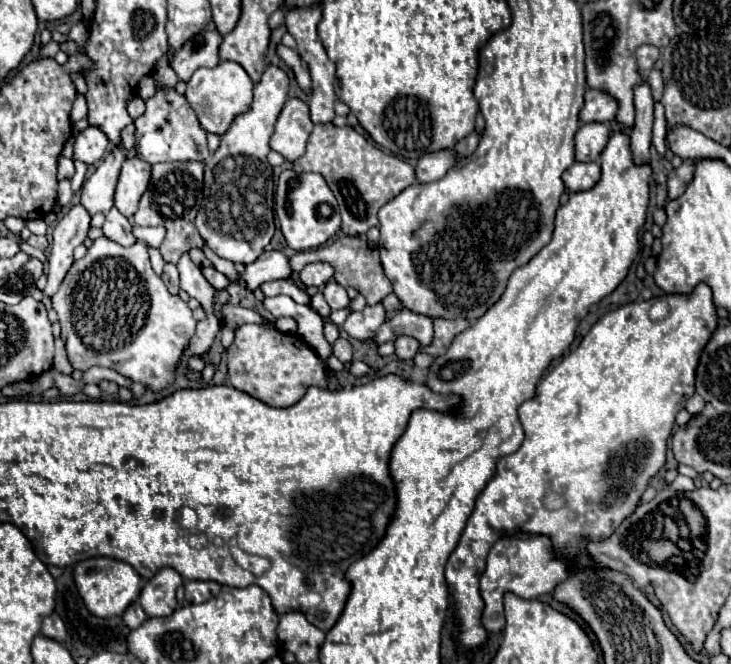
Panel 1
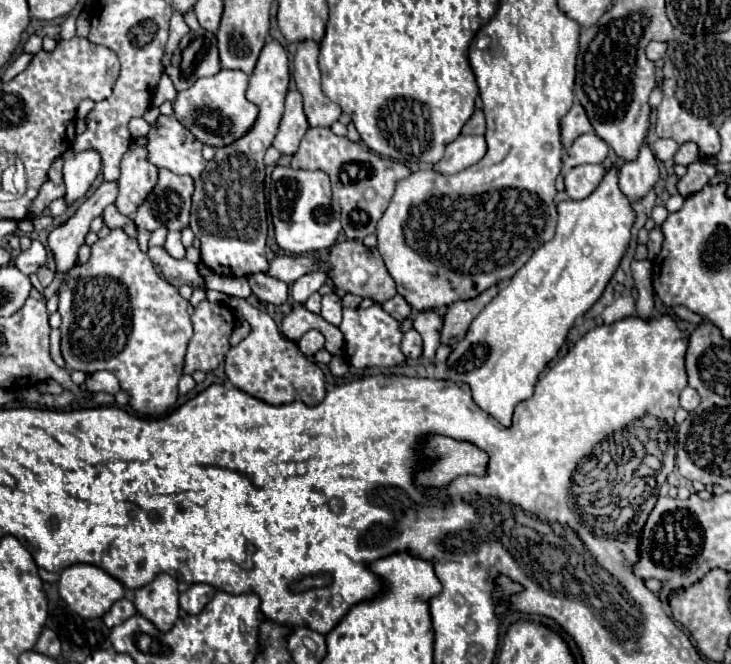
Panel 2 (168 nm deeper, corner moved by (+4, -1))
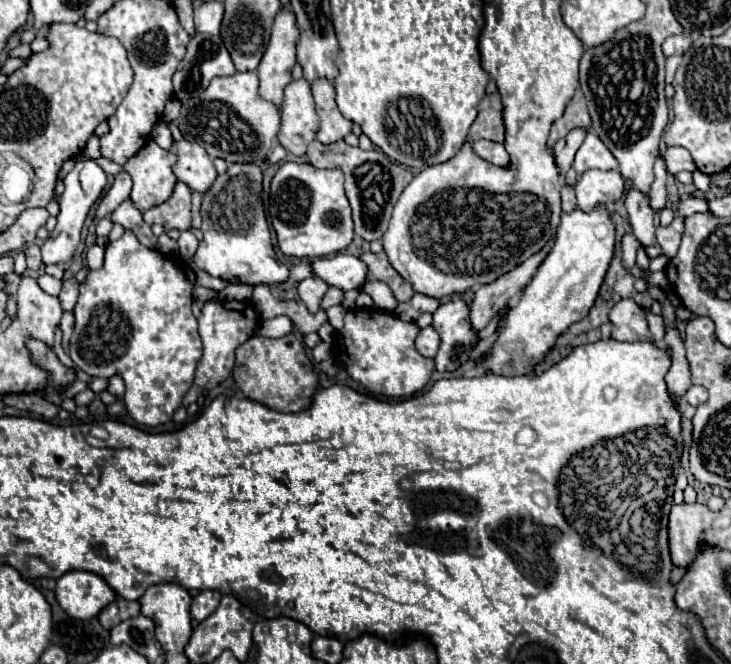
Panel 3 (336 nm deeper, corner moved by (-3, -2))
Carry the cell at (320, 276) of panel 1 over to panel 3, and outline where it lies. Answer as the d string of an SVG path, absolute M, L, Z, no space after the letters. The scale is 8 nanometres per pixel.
M309 277L299 283L299 297L307 305L309 313L319 311L319 305L321 305L321 299L323 299L327 287L329 285L323 283L323 279L319 279L319 277Z

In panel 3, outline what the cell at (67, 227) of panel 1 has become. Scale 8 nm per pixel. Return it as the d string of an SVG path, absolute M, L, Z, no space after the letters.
M121 171L117 177L115 177L115 181L113 181L113 185L111 185L111 189L105 193L105 197L101 199L101 203L99 203L99 207L97 207L97 219L103 219L103 217L109 217L125 199L129 199L129 195L131 195L131 177L129 177L129 173L127 171Z

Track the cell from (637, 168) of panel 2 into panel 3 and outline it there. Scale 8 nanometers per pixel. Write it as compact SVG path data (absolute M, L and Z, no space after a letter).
M631 189L625 195L625 205L629 211L629 223L633 229L635 239L643 245L655 245L655 225L653 225L653 211L649 207L649 197L647 195L639 195L639 191Z

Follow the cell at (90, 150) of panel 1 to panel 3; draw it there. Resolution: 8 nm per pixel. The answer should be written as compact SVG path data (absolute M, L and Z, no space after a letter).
M87 159L87 161L77 161L75 169L65 177L63 183L65 183L65 191L63 191L61 201L59 201L61 211L57 215L57 225L51 231L49 239L43 243L43 263L45 265L65 263L73 257L73 253L77 251L79 241L81 241L81 229L85 225L87 213L93 207L93 203L101 197L101 193L107 185L107 175L93 159Z

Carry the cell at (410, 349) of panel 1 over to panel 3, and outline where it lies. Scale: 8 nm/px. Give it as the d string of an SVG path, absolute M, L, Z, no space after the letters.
M425 327L425 329L421 329L421 333L417 337L417 351L423 357L435 357L439 343L441 343L439 333L433 327Z

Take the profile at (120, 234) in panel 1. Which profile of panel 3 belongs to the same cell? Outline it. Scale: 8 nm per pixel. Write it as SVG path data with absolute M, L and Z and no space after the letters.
M131 199L123 201L123 203L111 213L111 221L123 225L123 227L129 229L129 231L133 231L135 237L137 237L145 247L151 247L151 249L157 247L157 237L151 233L151 227L143 221L141 211L133 205Z

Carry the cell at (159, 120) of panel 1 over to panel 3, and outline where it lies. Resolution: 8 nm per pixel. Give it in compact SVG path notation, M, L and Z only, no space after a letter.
M179 141L177 147L177 163L173 167L179 181L189 185L193 191L205 193L217 179L217 171L213 167L213 159L199 147L197 143Z

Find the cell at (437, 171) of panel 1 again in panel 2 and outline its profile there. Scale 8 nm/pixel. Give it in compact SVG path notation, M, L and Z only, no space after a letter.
M458 136L456 142L446 146L446 154L434 164L438 174L456 174L472 164L476 164L486 154L484 136Z

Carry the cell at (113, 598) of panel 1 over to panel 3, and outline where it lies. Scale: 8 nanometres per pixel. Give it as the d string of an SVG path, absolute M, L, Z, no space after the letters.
M69 571L57 579L55 599L73 619L93 619L115 599L115 591L95 573Z

